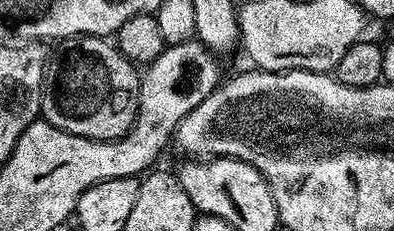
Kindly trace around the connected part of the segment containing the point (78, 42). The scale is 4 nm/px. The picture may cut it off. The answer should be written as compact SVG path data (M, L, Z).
M76 36L61 41L62 48L58 57L53 57L46 73L46 86L42 90L41 119L52 126L62 128L84 138L93 140L120 140L131 128L140 115L142 84L138 81L139 69L131 64L123 52L105 37Z

